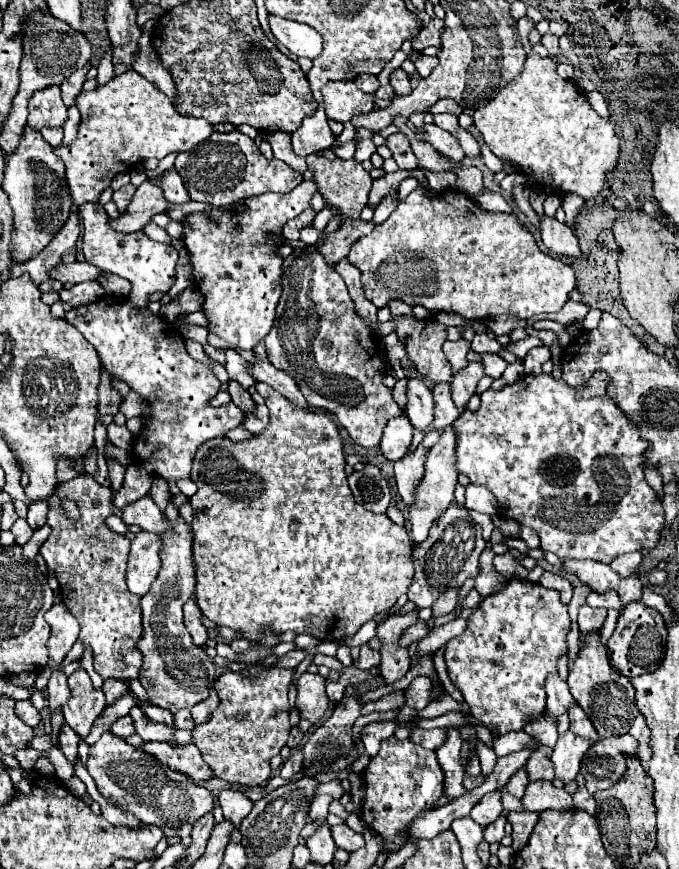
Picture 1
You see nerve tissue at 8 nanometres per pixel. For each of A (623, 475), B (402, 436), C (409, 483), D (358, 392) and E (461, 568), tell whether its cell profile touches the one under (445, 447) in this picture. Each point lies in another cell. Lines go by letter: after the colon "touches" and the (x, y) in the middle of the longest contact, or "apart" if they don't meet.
A: touches (453, 449)
B: apart
C: touches (424, 467)
D: apart
E: touches (431, 526)

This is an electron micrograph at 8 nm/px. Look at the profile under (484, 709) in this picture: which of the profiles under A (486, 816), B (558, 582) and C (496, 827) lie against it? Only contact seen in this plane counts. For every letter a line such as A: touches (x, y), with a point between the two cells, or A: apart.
A: apart
B: touches (554, 589)
C: apart

